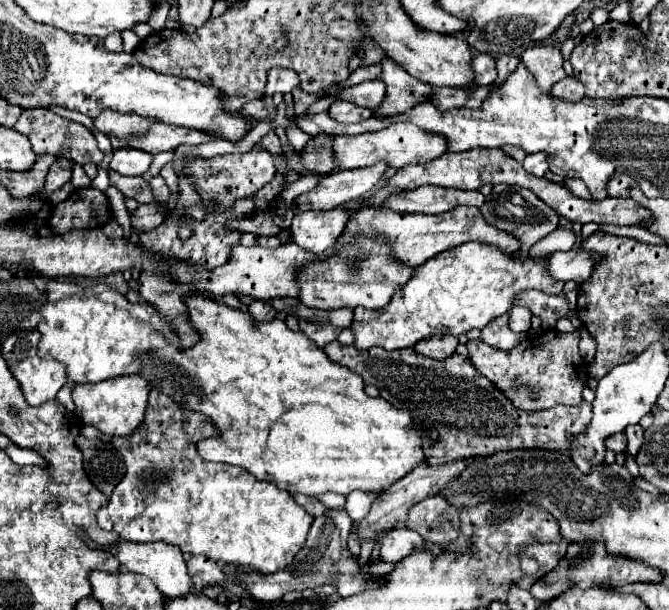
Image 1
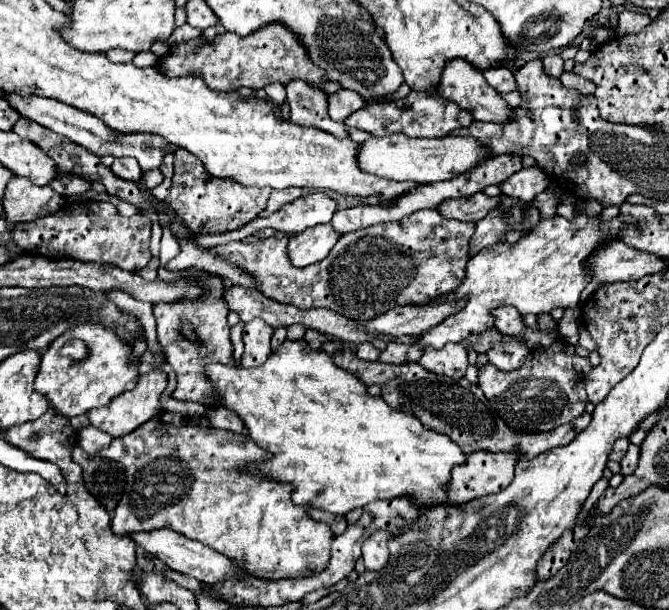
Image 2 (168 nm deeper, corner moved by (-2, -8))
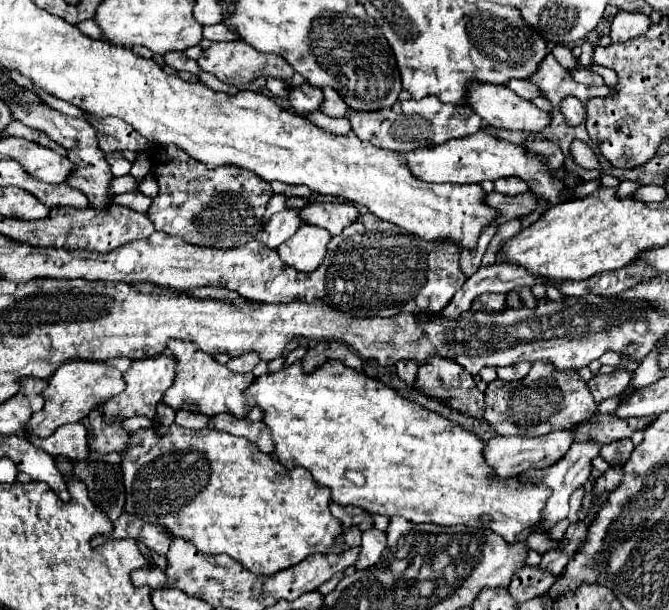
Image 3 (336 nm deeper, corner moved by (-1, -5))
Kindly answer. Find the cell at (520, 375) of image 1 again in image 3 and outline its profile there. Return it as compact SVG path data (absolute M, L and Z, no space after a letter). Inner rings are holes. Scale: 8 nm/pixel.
M533 362L529 374L521 380L513 382L503 382L503 380L493 380L487 384L485 390L485 420L495 428L497 434L501 436L543 436L555 430L569 430L573 424L593 416L597 412L597 404L593 402L593 396L587 388L587 384L579 378L575 370L557 370L551 362Z

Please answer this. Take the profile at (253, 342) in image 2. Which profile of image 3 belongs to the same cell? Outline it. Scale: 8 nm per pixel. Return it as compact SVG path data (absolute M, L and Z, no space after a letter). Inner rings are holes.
M243 354L241 358L231 358L227 366L233 372L251 372L259 364L259 360L261 358L257 358L257 354Z

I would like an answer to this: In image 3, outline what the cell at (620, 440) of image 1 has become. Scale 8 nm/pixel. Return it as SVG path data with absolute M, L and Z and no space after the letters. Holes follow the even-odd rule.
M617 440L617 442L605 444L605 446L601 448L601 456L603 456L611 466L623 466L623 464L629 460L631 450L633 450L633 442Z

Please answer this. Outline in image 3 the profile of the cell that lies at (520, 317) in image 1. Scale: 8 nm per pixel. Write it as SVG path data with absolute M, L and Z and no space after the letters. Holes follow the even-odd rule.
M481 294L477 300L473 300L473 310L481 312L501 312L507 308L507 296L505 294Z

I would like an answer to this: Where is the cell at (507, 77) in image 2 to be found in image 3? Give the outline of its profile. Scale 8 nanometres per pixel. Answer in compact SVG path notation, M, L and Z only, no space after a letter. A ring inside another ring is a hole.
M511 78L507 84L505 84L509 90L513 90L517 96L525 98L525 100L531 100L535 96L539 96L541 92L537 90L537 86L533 86L529 80L517 80L517 78Z

